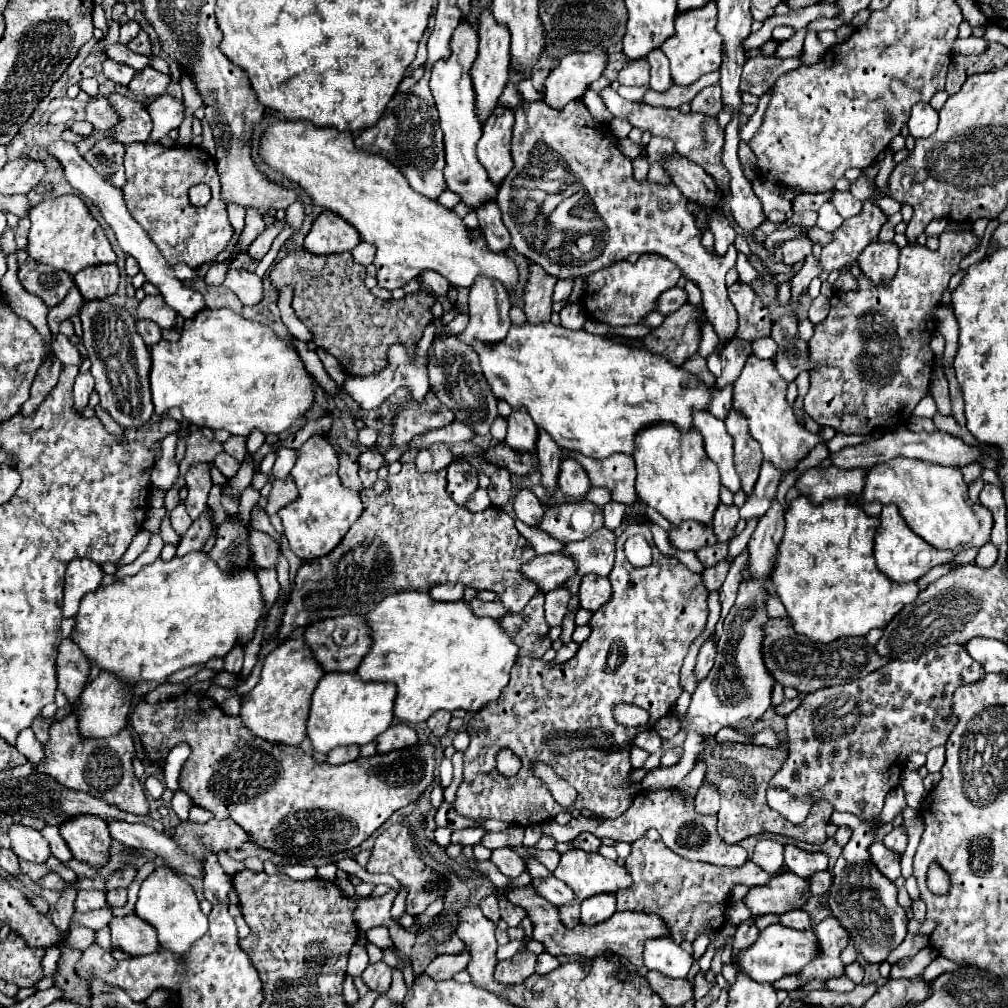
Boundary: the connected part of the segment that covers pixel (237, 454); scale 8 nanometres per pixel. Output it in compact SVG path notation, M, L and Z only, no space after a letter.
M230 436L222 446L224 446L224 452L228 452L230 456L234 456L234 458L242 464L242 460L244 460L244 456L246 456L246 446L244 446L244 442L246 442L244 436Z

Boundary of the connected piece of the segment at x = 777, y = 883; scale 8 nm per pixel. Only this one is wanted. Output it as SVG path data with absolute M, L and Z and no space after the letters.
M782 872L778 876L774 876L768 884L764 886L754 886L748 890L746 898L742 900L746 904L746 908L752 912L752 916L762 916L762 914L784 914L788 910L794 908L802 908L808 900L808 886L804 882L804 878L798 878L794 872Z

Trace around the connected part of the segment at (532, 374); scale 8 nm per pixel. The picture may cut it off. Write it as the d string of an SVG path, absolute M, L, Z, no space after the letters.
M524 322L520 326L512 326L510 334L502 342L498 342L498 346L482 346L482 342L474 342L472 348L476 350L476 354L480 358L480 368L482 368L484 376L486 376L486 380L490 382L490 388L492 388L492 392L494 392L494 396L498 400L506 400L514 410L526 408L528 414L534 418L536 426L546 430L560 448L564 448L564 450L578 450L578 452L582 452L584 456L590 456L590 458L608 458L610 454L616 454L616 452L632 454L634 452L634 434L638 430L642 430L644 426L654 424L654 422L672 422L672 424L680 426L682 430L688 430L692 426L692 410L694 408L698 408L698 410L708 408L708 402L710 402L708 386L704 382L700 382L694 374L686 372L684 368L672 366L664 356L656 356L656 354L652 354L648 350L616 344L610 338L594 336L594 334L588 334L586 330L576 330L574 332L574 330L568 330L564 326L554 326L552 322L542 322L542 324Z

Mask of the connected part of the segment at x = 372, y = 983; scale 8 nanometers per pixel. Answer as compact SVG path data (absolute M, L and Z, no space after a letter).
M374 962L368 964L368 968L362 972L362 980L366 982L368 988L378 990L380 994L384 994L392 982L392 968L386 962Z

